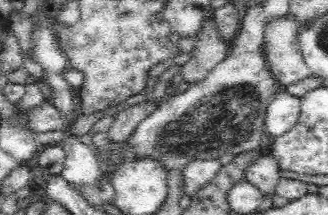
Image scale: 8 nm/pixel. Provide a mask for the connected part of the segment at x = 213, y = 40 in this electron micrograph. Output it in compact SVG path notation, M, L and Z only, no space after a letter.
M213 18L207 20L201 28L199 38L195 40L192 57L181 68L178 75L187 84L203 82L203 78L227 58L231 45L225 44L219 36L217 25Z

